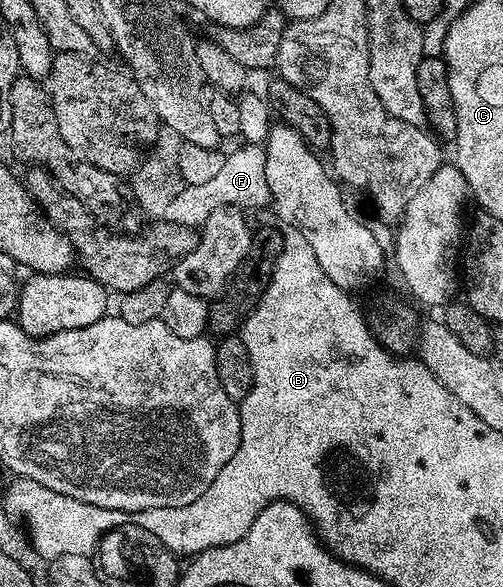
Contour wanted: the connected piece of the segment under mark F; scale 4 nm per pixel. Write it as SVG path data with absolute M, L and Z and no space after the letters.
M261 146L238 147L226 155L223 167L209 181L200 185L185 185L182 191L162 205L161 218L167 223L201 228L216 209L221 207L262 207L270 203L270 190L266 176L266 152Z

